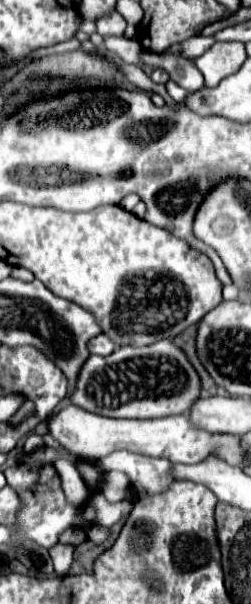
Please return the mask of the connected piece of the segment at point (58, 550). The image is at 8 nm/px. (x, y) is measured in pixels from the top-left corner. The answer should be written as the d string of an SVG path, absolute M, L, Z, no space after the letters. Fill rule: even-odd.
M55 543L49 549L57 575L65 575L69 571L69 567L73 563L73 551L75 551L75 545L63 545L63 543Z

